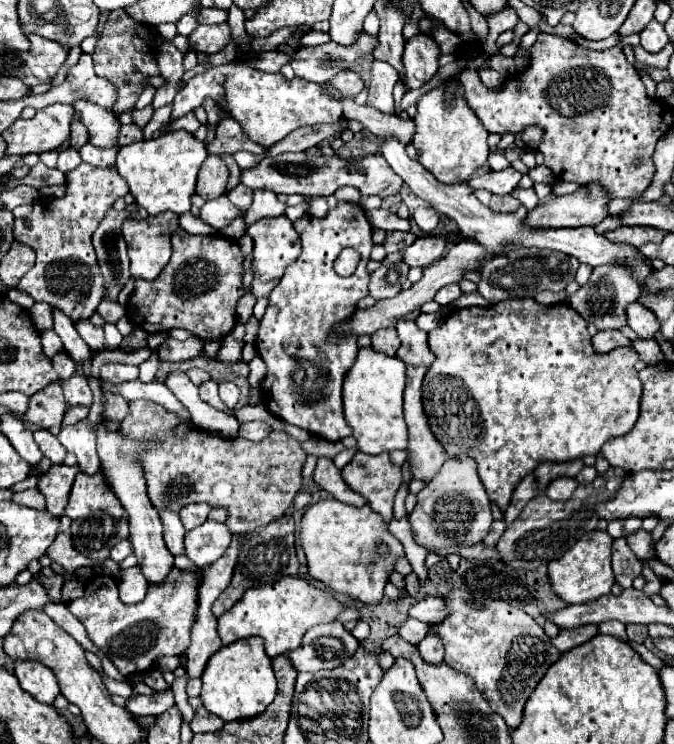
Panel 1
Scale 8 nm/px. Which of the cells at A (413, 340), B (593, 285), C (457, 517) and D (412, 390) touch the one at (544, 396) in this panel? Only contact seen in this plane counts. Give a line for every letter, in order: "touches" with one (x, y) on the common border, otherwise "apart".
A: touches (430, 349)
B: touches (577, 312)
C: touches (478, 476)
D: touches (424, 408)

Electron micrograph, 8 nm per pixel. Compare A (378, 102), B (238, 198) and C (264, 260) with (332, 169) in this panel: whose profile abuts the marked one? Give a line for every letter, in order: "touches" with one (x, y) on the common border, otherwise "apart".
A: apart
B: touches (246, 186)
C: touches (288, 218)

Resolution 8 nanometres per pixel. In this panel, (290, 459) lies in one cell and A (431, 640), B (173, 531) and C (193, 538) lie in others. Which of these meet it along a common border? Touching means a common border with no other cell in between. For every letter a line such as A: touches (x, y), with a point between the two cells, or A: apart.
A: apart
B: touches (169, 510)
C: touches (229, 531)

